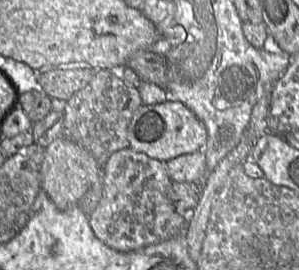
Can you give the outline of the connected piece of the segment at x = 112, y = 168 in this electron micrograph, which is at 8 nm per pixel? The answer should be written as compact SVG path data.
M128 147L109 158L103 166L103 173L103 196L90 215L90 225L104 244L127 253L187 233L188 223L170 199L173 181L165 162Z

